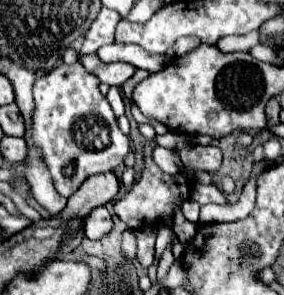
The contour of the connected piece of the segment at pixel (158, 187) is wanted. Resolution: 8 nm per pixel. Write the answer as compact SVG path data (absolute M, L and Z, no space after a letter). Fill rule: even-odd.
M146 146L144 148L144 156L146 156L146 164L144 164L144 170L142 170L142 176L134 182L132 190L114 202L114 212L130 226L130 228L144 228L144 226L152 226L156 224L162 216L168 216L172 214L172 208L182 204L188 196L190 196L190 182L188 178L184 176L184 172L180 172L178 176L168 176L164 174L154 162L152 162L152 146Z

